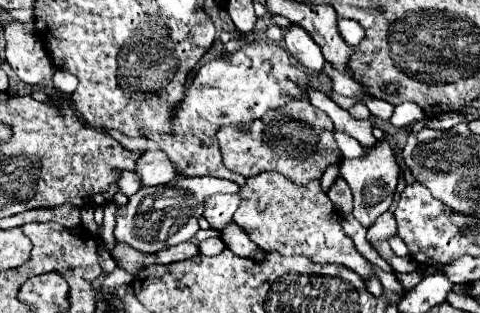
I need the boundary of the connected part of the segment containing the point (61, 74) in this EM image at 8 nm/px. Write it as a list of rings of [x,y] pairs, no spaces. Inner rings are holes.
[[[61,70],[55,72],[52,80],[54,86],[56,86],[56,90],[60,90],[60,92],[68,92],[68,94],[74,92],[74,90],[76,90],[76,84],[78,84],[76,76]]]

